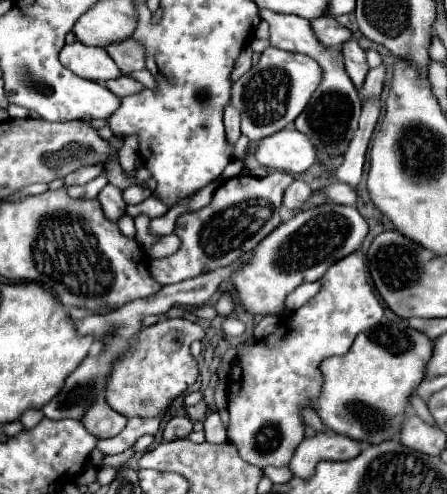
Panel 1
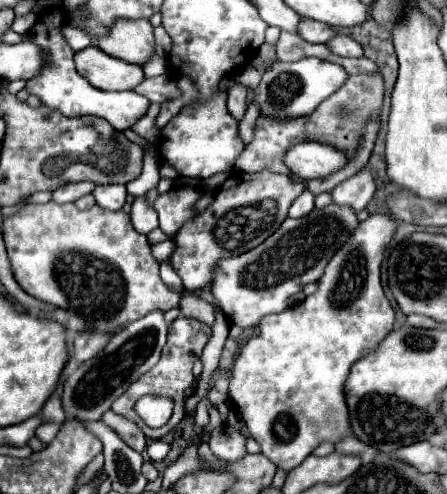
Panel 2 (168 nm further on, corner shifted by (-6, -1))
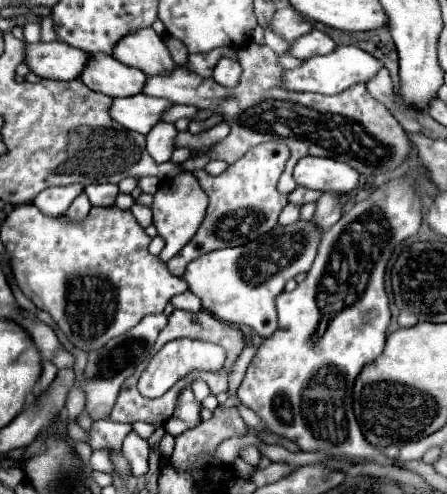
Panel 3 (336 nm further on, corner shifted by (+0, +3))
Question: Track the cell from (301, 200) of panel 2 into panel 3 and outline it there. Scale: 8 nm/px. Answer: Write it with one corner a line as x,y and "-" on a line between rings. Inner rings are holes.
286,204
286,208
284,208
282,214
280,214
278,224
282,224
282,226
286,226
286,224
294,224
294,222
298,220
298,216
300,216
300,208
294,206
294,204

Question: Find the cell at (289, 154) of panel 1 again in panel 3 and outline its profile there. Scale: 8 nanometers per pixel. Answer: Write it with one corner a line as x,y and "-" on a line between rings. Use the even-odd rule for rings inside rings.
306,156
294,168
294,180
310,190
348,194
360,186
358,172
334,158

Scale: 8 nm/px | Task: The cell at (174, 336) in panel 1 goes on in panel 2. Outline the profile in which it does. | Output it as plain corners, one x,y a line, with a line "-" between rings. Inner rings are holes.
184,316
176,318
176,320
170,324
168,342
166,342
166,346
164,346
164,350
162,350
160,362
158,362
148,374
144,374
144,376
140,376
136,382
132,382
132,384
128,386
128,390
126,390
118,400
114,400
112,410
114,410
116,414
120,414
120,416
124,416
124,418
130,418
132,422
136,422
136,424
140,426
140,430
146,434
146,438
152,438
152,440
158,440
158,438
162,438
164,434
168,434
170,430
174,430
176,424
178,424
178,422
184,418
184,414
186,414
186,406
184,406
184,402
186,402
186,398
188,398
186,392
192,388
192,384
194,384
194,380
196,380
194,374
192,374
194,358
196,358
196,354
202,352
202,348
206,346
208,340
210,340
210,326
206,326
204,322
198,322
198,320
194,320
194,318
184,318
-
144,394
160,394
160,396
168,396
168,398
174,400
174,414
172,414
172,418
170,418
170,422
166,422
162,428
150,428
150,426
146,426
144,420
134,412
136,400
138,400
140,396
144,396

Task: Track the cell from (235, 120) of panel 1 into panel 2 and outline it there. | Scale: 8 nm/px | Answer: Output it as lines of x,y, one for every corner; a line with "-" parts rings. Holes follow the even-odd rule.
232,84
228,90
228,112
234,120
242,120
244,114
248,110
248,102
246,102
246,86
242,84

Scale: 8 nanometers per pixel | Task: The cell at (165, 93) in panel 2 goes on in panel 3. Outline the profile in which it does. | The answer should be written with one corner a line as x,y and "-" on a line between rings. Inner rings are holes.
246,44
240,48
240,58
242,76
234,88
222,88
212,78
200,78
188,68
176,68
166,76
148,76
144,88
148,96
168,98
174,104
192,104
200,110
210,110
214,114
220,114
230,124
230,134
220,144
210,148
208,154
192,156
182,162
180,166
184,170
200,170
210,160
224,160
226,164
234,164
252,146
282,140
288,144
292,156
279,178
278,191
288,194
296,188
292,170
302,156
330,156
342,160
344,164
350,164
362,176
390,174
406,162
412,144
404,128
386,110
384,104
368,94
364,84
356,84
338,96
286,92
286,88
280,88
286,70
278,64
280,56
274,54
268,46

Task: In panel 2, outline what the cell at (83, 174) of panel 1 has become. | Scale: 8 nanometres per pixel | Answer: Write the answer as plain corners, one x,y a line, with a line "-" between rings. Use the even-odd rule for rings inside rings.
84,180
84,182
78,182
78,184
64,184
64,188
58,188
54,194
52,194
52,200
58,202
58,204
66,204
66,202
74,202
78,200
80,196
84,194
90,194
94,190
96,184

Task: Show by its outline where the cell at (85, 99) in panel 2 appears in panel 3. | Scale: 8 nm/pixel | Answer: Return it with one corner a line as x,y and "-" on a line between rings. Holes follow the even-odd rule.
136,94
130,98
114,98
110,116
128,130
148,134
160,122
162,112
170,106
174,106
170,100

